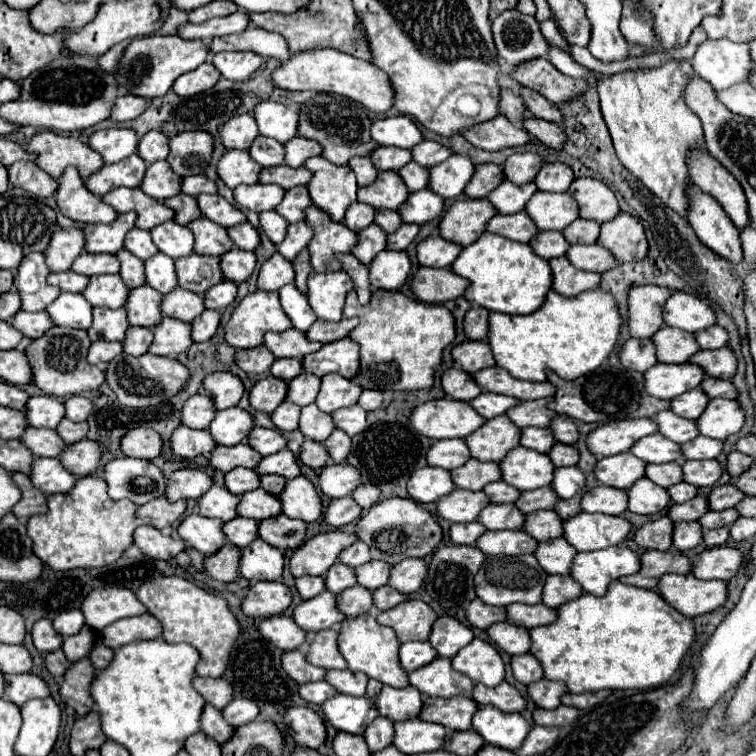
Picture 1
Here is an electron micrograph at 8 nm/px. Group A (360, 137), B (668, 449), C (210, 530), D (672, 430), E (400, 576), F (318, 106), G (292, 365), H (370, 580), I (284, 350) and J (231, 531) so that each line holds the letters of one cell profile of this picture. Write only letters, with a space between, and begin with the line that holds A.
A F
B
C
D
E
G
H
I
J

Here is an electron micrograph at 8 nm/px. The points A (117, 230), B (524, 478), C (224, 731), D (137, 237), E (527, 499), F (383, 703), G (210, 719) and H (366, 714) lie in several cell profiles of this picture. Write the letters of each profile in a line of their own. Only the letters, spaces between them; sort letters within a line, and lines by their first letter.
A
B
C G
D
E
F
H

